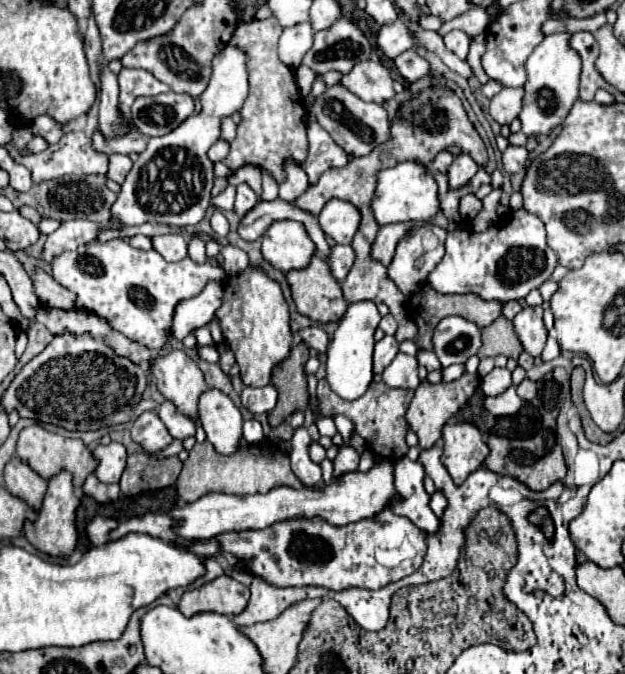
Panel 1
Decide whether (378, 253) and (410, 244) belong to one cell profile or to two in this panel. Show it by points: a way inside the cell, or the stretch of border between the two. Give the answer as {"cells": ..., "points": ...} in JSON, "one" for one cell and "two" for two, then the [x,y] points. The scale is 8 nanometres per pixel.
{"cells":"two","points":[[386,266],[391,264],[397,243],[411,229],[424,227],[426,222]]}

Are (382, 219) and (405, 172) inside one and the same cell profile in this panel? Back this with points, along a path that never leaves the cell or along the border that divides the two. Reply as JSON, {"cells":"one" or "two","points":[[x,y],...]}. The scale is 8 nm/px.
{"cells":"one","points":[[389,196]]}

